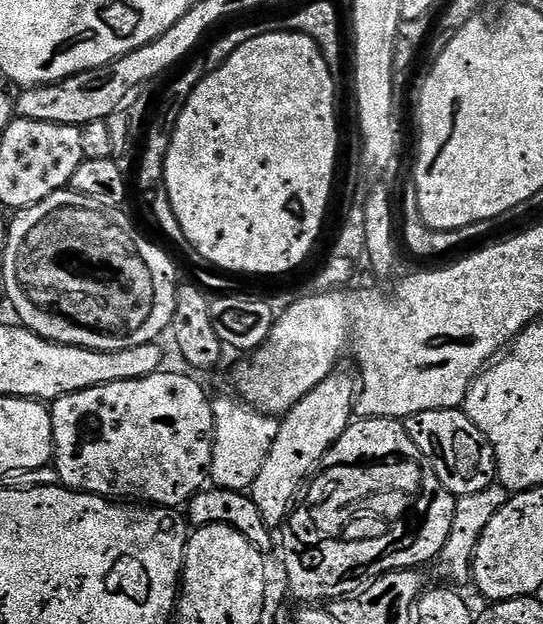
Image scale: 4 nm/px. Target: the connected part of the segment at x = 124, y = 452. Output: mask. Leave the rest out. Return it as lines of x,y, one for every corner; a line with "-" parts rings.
159,371
142,378
129,381
110,382
105,385
92,386
77,393
67,394
53,400
50,405
52,415
52,443
54,446
54,468
61,486
82,493
95,493
97,497
109,499
127,499
132,503
147,503
152,507
176,509
187,506
188,502
209,484
209,469
211,467
212,432
214,431
214,415
212,401
208,393
187,372
166,373

